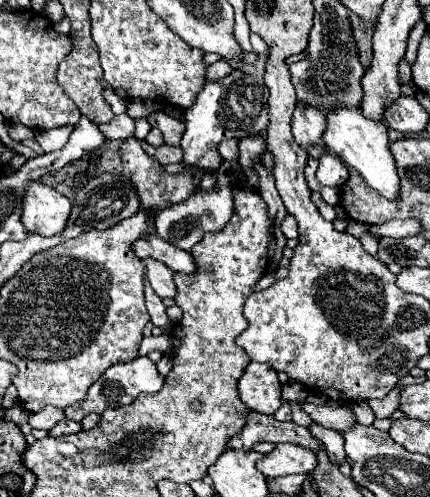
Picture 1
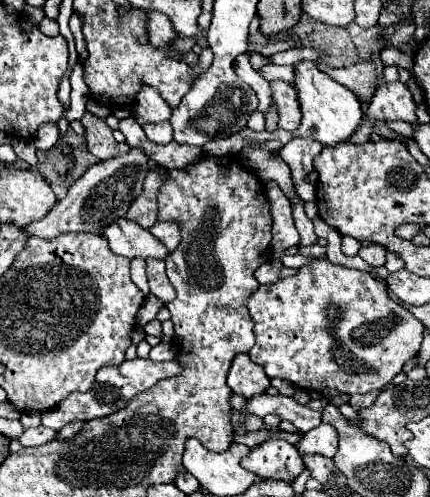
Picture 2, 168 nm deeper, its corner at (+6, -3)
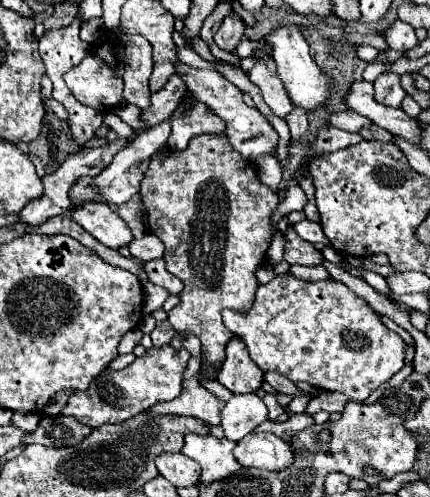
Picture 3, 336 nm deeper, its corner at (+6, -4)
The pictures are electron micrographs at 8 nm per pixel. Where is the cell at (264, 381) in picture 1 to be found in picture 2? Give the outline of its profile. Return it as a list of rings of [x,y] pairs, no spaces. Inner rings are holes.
[[[240,353],[234,357],[234,363],[228,373],[228,387],[246,399],[252,399],[252,395],[264,395],[270,387],[270,379],[264,373],[264,367],[250,361],[248,355]]]

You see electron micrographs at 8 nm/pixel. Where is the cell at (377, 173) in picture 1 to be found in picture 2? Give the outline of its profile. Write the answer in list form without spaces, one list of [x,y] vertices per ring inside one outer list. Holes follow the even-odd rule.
[[[314,61],[296,63],[296,91],[302,109],[302,123],[296,131],[292,131],[294,137],[306,137],[310,141],[322,143],[324,147],[332,147],[348,141],[360,127],[362,107],[358,97],[326,73],[322,73]]]

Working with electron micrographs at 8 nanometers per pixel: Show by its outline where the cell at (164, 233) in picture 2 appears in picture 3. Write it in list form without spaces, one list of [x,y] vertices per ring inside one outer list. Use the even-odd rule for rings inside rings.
[[[146,234],[140,240],[132,240],[132,244],[128,244],[128,248],[130,248],[132,258],[136,258],[140,262],[150,262],[150,260],[164,256],[164,244],[154,234]]]

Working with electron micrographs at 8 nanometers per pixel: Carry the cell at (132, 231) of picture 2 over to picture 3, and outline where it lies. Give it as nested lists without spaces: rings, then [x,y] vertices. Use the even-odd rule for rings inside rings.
[[[104,202],[80,204],[80,208],[70,208],[68,216],[108,248],[116,250],[120,246],[128,246],[132,240],[130,228],[124,224],[118,212]]]

